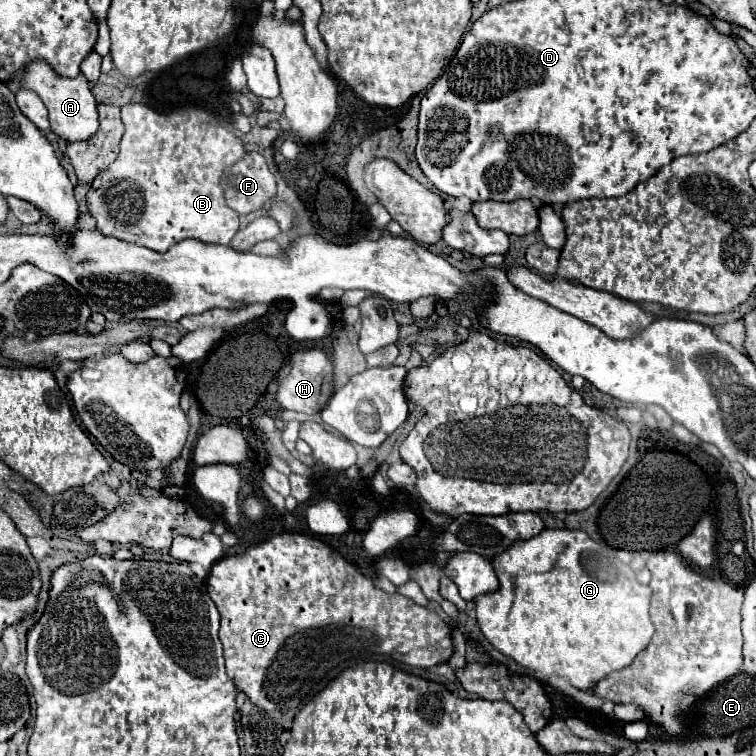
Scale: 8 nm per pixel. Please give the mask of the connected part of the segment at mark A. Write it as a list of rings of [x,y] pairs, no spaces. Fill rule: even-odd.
[[[38,60],[38,62],[32,62],[32,66],[28,66],[24,74],[6,82],[6,86],[14,92],[18,88],[34,90],[42,98],[46,108],[50,110],[50,130],[56,136],[64,138],[66,142],[88,140],[88,138],[92,138],[92,134],[96,134],[96,130],[98,130],[98,102],[94,100],[94,96],[90,92],[90,84],[82,74],[78,74],[78,78],[68,80],[62,76],[56,76],[54,70],[46,62]]]

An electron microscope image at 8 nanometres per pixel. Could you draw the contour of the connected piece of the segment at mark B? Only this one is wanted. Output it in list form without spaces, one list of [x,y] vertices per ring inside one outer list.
[[[128,104],[122,108],[122,122],[126,132],[120,144],[120,154],[108,170],[94,178],[86,196],[88,210],[94,216],[98,230],[104,236],[122,238],[156,252],[166,252],[172,244],[188,238],[208,244],[228,244],[238,232],[238,214],[224,204],[220,174],[224,172],[224,166],[232,166],[232,162],[238,162],[246,154],[242,140],[198,106],[160,114],[142,104]]]

